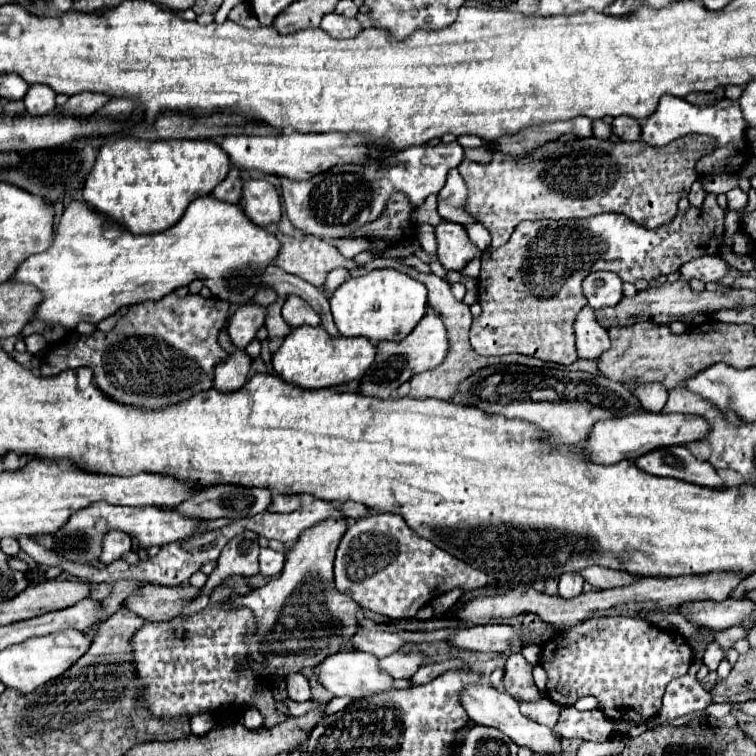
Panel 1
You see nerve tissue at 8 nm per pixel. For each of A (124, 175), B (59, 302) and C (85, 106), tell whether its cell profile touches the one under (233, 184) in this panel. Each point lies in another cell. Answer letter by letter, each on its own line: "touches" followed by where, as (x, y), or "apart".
A: touches (222, 180)
B: touches (224, 201)
C: apart

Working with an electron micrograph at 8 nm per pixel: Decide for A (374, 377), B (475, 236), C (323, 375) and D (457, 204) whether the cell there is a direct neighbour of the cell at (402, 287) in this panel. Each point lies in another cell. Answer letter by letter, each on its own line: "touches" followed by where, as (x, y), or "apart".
A: touches (408, 334)
B: apart
C: touches (359, 336)
D: apart

